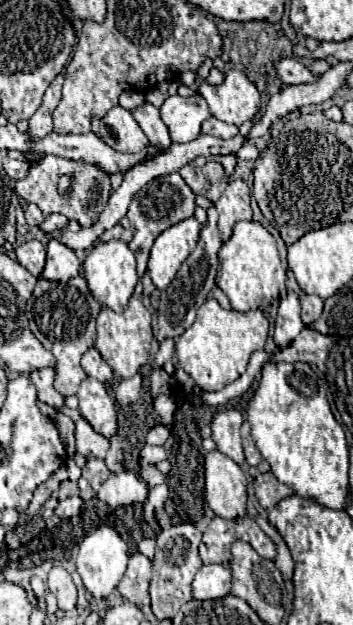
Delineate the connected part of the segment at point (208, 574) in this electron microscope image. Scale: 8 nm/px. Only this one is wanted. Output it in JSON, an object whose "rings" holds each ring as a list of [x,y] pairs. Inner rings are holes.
{"rings":[[[202,565],[192,581],[192,595],[198,601],[220,599],[230,593],[232,573],[226,565]]]}

